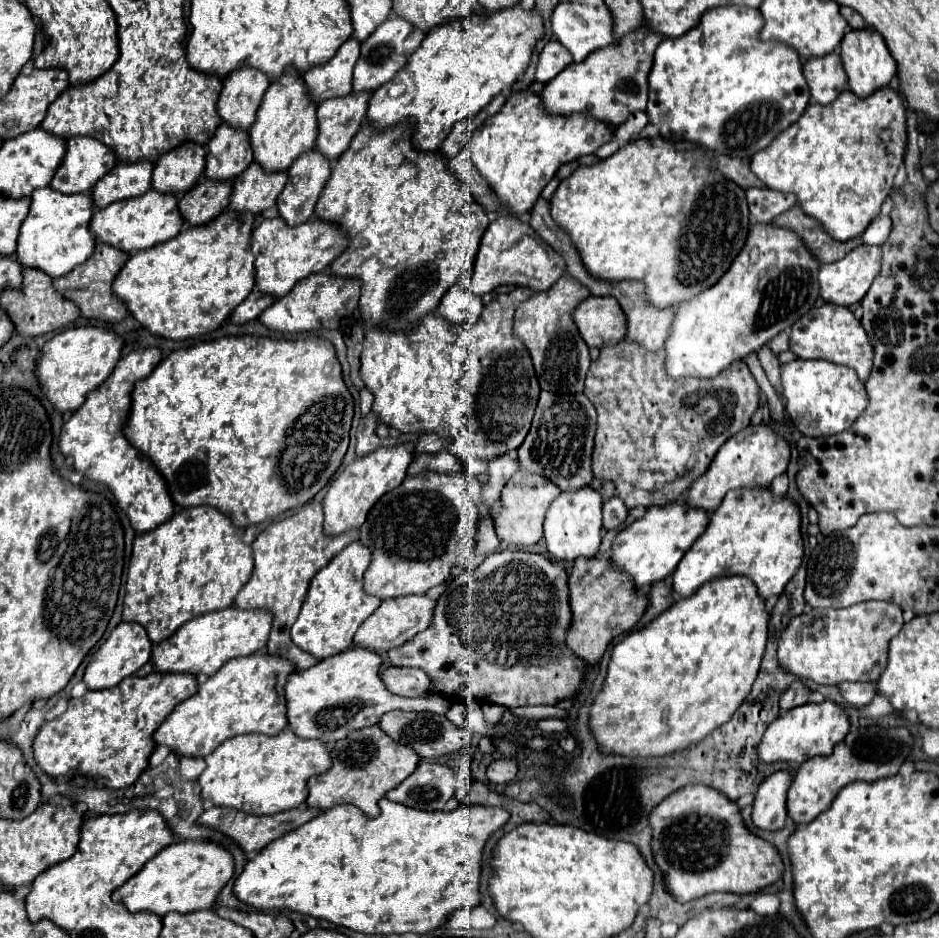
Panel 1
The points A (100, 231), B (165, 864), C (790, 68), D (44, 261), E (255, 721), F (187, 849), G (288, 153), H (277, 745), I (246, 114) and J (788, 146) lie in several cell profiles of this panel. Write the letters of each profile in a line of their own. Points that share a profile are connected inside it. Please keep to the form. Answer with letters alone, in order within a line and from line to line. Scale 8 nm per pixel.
A
B F
C
D
E
G
H
I
J

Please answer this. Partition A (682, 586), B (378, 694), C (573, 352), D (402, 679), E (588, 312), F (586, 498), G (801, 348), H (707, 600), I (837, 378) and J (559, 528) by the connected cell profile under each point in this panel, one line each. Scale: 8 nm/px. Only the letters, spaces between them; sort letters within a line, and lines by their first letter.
A
B
C
D
E
F J
G
H
I

